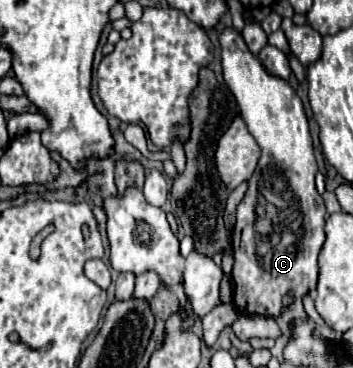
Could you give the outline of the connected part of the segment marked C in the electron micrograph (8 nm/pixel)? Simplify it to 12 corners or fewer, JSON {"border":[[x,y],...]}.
{"border":[[234,28],[224,82],[262,148],[232,230],[234,304],[318,284],[326,206],[298,94]]}

